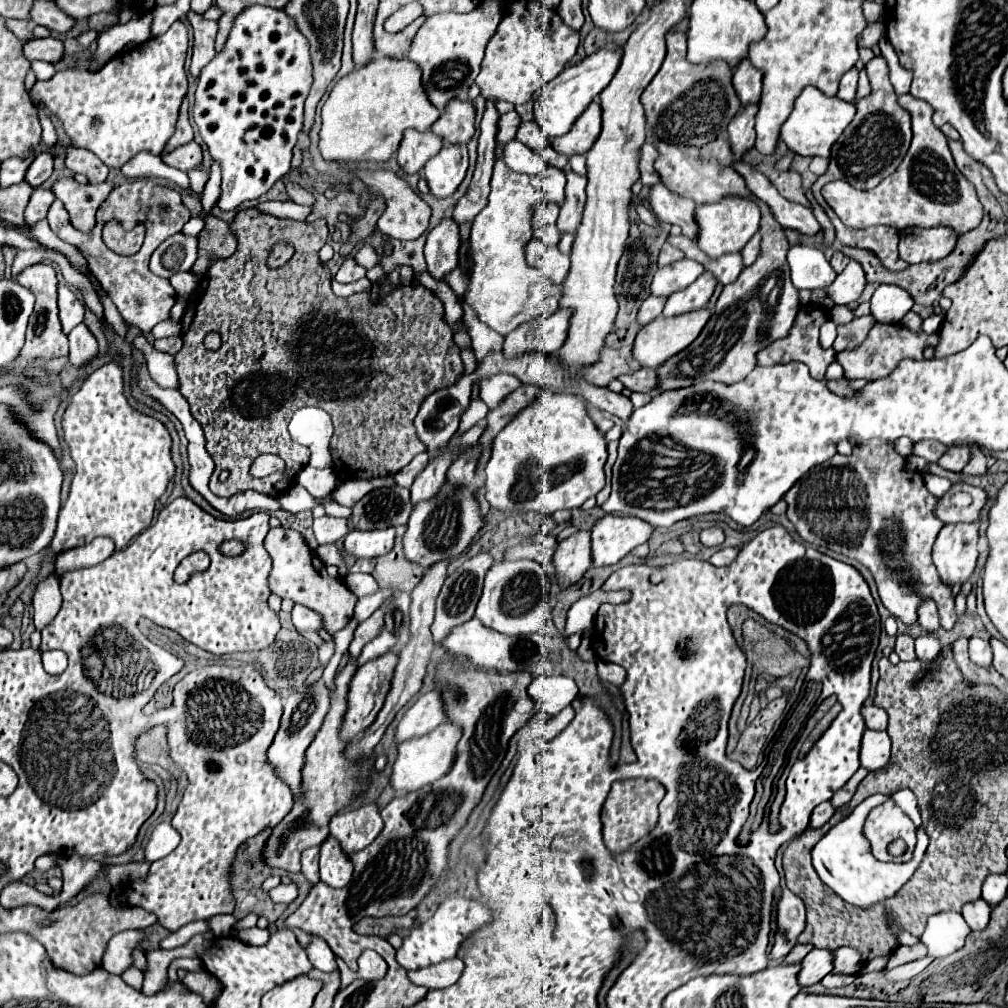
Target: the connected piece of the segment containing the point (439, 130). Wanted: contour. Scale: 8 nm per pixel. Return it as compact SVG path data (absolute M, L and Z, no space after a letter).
M453 98L447 102L431 132L441 136L447 144L467 144L475 134L475 108L471 100Z

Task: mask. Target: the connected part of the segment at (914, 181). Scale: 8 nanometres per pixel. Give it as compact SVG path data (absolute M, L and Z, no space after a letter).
M903 94L897 100L911 114L913 130L913 142L899 168L891 176L881 180L875 188L865 192L855 190L845 180L829 182L827 186L823 186L825 202L835 210L841 222L851 228L869 228L883 224L901 232L911 226L947 226L957 234L965 234L977 228L983 218L983 206L977 200L975 186L957 170L945 134L931 122L933 108L927 102L913 98L911 94Z

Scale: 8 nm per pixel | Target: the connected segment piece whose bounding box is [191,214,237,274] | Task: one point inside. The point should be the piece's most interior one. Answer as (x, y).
(217, 241)

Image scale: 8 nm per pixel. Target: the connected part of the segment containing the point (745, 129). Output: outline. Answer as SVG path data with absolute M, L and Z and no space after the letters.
M747 104L741 106L741 110L735 114L733 122L729 122L729 142L731 150L735 154L735 160L741 160L747 150L753 148L755 144L755 116L757 116L759 106L757 104Z

